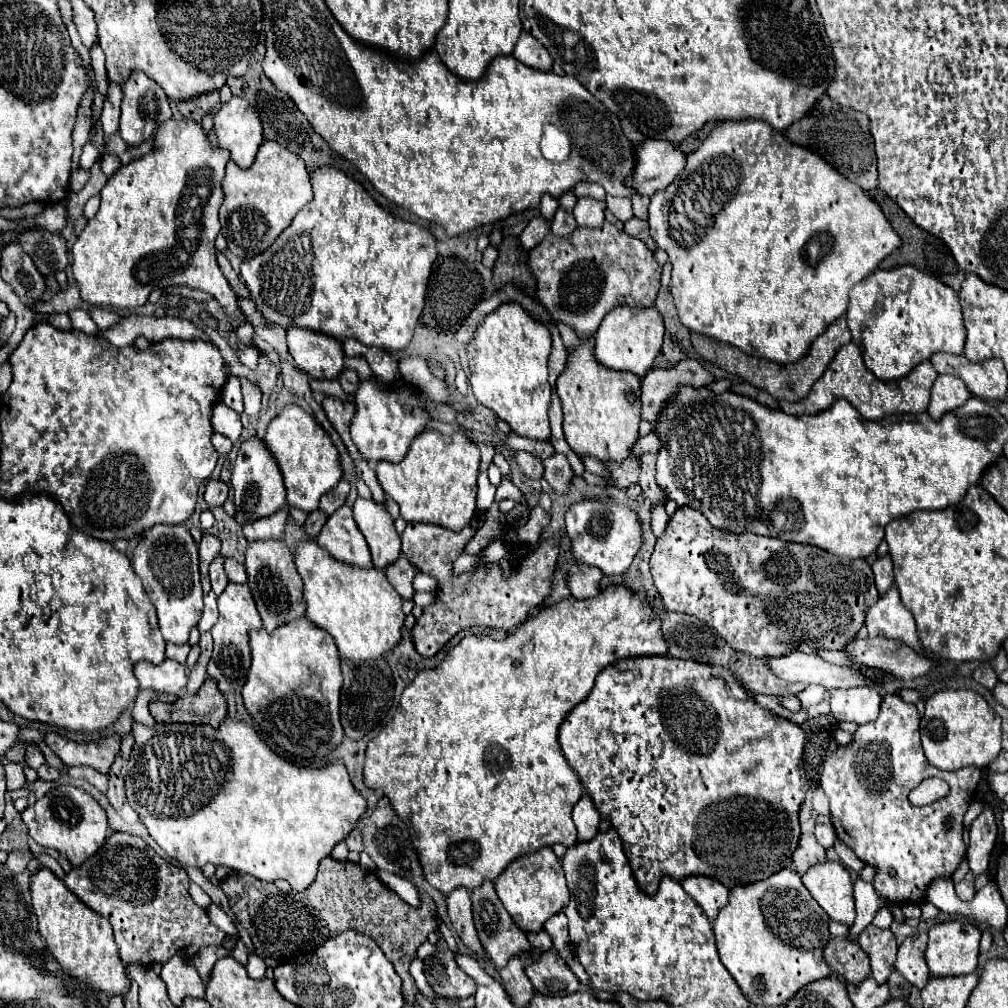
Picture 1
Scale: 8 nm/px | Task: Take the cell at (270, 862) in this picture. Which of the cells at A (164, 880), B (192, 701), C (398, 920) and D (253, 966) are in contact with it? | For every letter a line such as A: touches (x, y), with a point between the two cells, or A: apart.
A: touches (174, 863)
B: touches (194, 723)
C: touches (315, 876)
D: apart

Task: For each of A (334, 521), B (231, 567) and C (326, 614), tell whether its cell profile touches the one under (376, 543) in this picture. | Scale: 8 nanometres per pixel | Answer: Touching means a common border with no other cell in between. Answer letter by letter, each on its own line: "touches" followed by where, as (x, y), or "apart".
A: touches (363, 535)
B: apart
C: touches (378, 568)

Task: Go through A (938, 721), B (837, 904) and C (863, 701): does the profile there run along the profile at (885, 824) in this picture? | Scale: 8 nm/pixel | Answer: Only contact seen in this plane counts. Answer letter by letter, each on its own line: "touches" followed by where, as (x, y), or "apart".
A: touches (935, 766)
B: apart
C: touches (876, 717)

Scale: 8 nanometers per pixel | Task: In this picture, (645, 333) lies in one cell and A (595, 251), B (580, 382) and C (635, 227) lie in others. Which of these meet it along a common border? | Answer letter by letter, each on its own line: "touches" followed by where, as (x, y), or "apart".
A: touches (619, 307)
B: touches (609, 368)
C: apart

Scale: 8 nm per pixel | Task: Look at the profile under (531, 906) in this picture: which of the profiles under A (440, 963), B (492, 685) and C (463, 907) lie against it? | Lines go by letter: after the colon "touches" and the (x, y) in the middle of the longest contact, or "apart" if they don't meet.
A: apart
B: touches (519, 856)
C: apart

